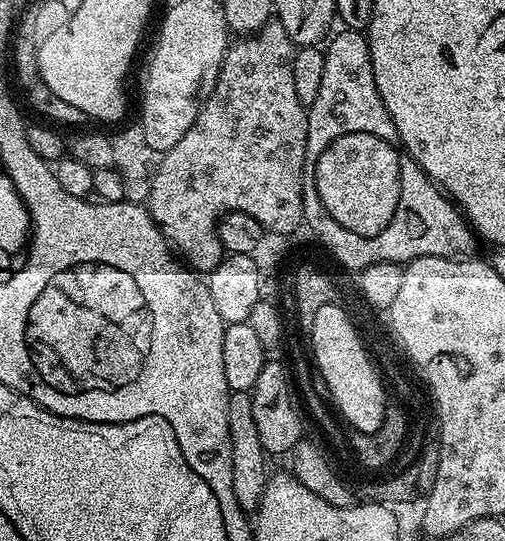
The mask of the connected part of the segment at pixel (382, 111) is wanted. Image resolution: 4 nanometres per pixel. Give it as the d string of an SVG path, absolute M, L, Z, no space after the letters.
M343 28L342 33L335 32L329 38L330 46L325 46L326 62L324 63L324 75L320 79L320 92L316 99L308 106L306 118L308 119L308 143L304 151L304 179L302 180L302 202L304 203L304 215L302 216L305 228L311 229L318 236L318 241L339 261L347 265L353 271L360 271L372 263L381 261L396 261L409 263L417 257L452 257L455 259L465 258L474 249L476 234L469 221L466 220L461 209L438 188L438 184L421 169L410 157L403 156L399 163L400 167L400 199L396 206L396 213L392 221L378 235L372 238L364 238L353 234L347 228L340 226L326 213L317 194L314 172L317 160L327 147L341 136L350 132L368 132L378 136L382 140L393 142L396 134L392 115L388 115L388 107L384 107L384 99L380 99L380 91L376 91L376 79L372 75L372 59L370 58L370 42L365 32L357 29Z

